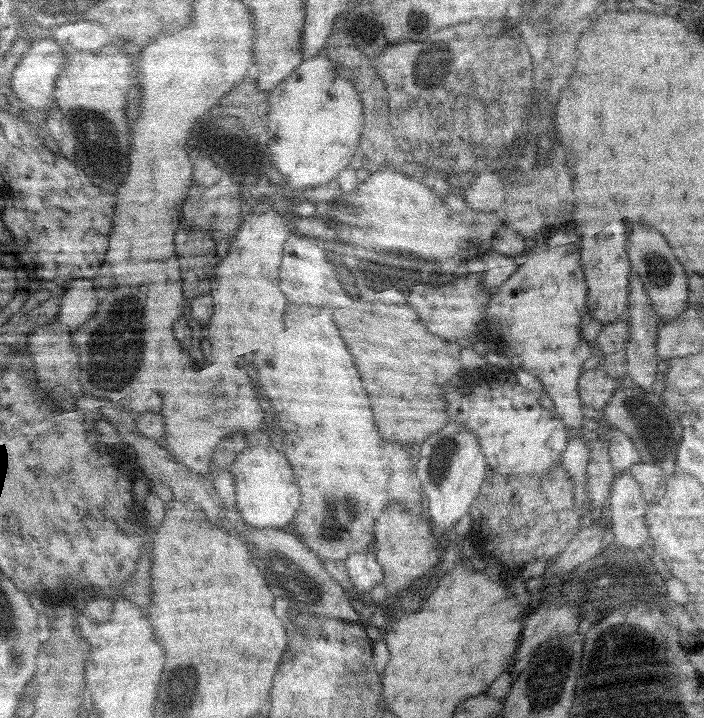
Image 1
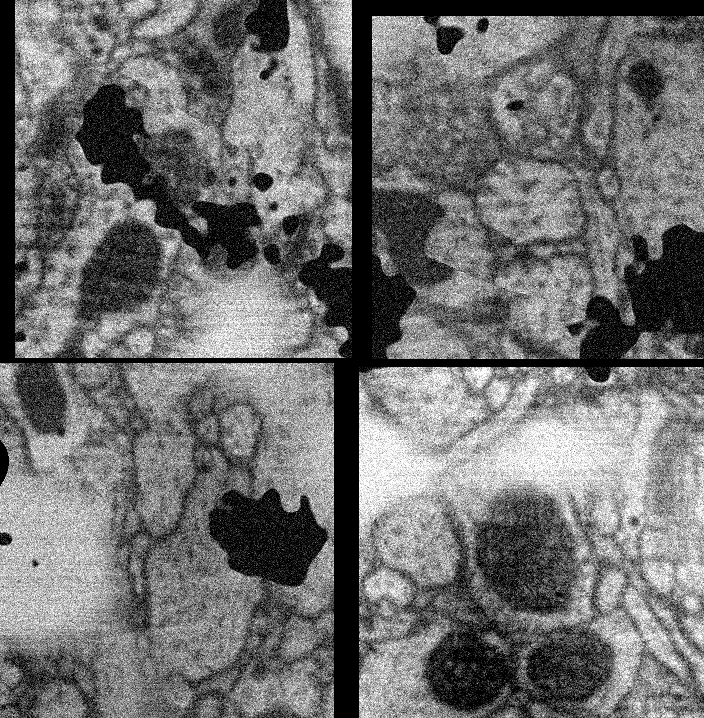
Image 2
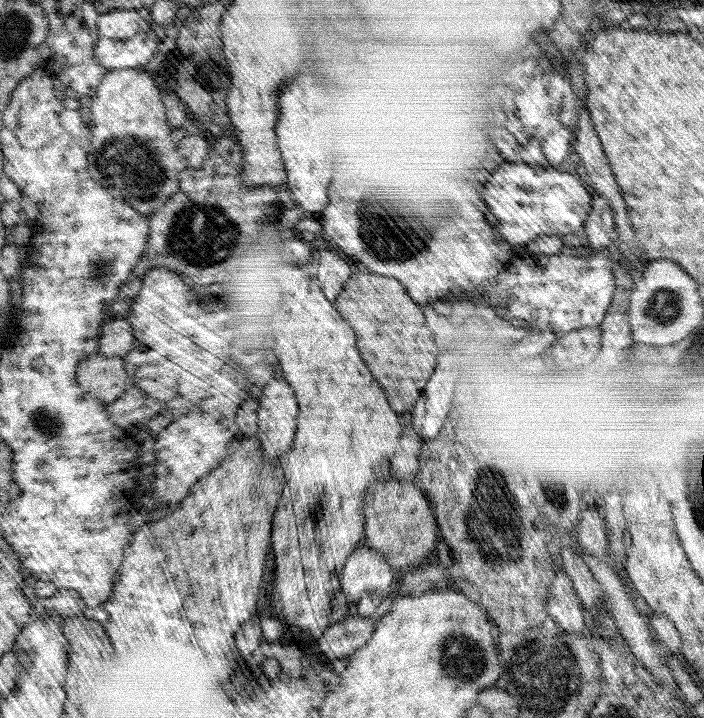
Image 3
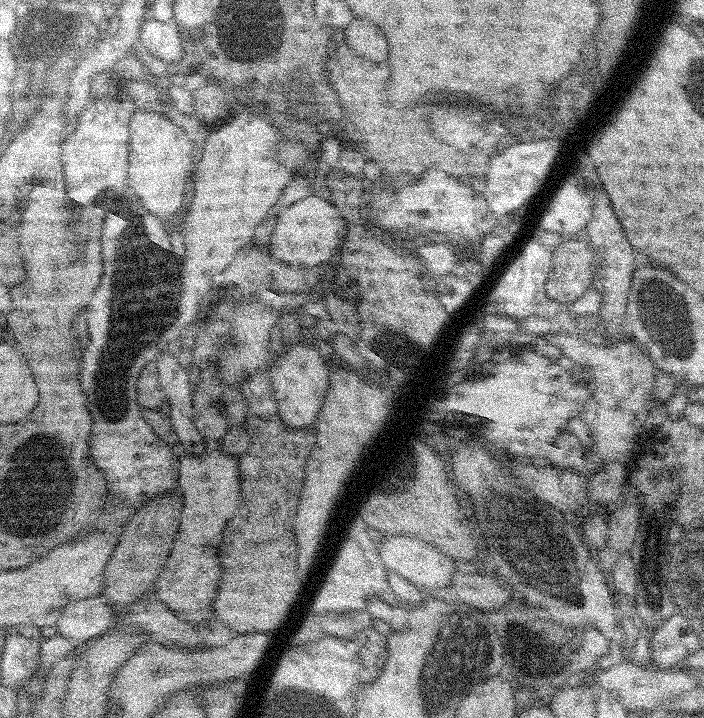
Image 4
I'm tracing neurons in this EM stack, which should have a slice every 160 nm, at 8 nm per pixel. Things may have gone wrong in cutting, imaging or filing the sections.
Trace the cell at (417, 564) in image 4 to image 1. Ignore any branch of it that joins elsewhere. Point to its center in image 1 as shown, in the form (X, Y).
(364, 573)

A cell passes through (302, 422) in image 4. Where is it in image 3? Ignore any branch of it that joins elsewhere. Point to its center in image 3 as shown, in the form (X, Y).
(278, 421)

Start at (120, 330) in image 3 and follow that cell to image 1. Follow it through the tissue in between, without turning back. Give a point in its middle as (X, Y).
(79, 303)

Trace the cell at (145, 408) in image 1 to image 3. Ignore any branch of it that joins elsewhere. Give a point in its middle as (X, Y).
(132, 410)

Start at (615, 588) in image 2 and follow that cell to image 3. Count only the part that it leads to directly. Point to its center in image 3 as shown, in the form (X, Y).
(565, 607)

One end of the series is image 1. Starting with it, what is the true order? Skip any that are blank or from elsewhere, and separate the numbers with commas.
1, 3, 2, 4

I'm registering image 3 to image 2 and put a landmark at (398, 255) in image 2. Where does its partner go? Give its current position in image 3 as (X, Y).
(359, 219)

